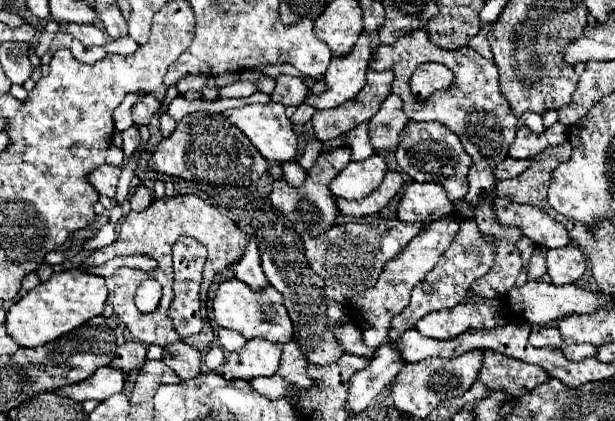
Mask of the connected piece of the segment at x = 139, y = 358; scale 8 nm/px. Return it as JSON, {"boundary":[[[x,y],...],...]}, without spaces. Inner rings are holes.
{"boundary":[[[129,341],[123,347],[119,347],[117,357],[111,363],[111,367],[123,371],[123,375],[125,375],[125,389],[127,389],[131,385],[131,381],[129,381],[131,373],[145,361],[147,361],[147,349],[141,343],[137,343],[137,341]]]}

